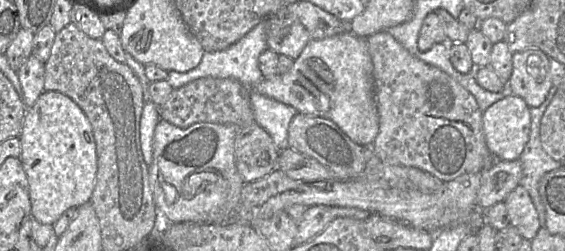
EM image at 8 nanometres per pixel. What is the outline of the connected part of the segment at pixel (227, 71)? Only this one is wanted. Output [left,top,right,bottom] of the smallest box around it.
[167,20,267,89]

